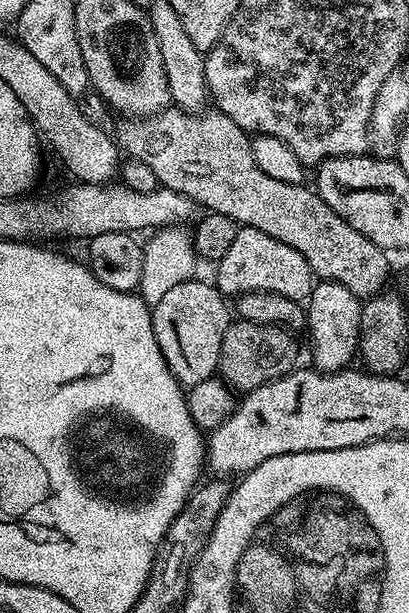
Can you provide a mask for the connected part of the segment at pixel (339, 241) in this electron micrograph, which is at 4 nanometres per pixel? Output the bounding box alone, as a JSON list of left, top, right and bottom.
[116,109,390,301]

